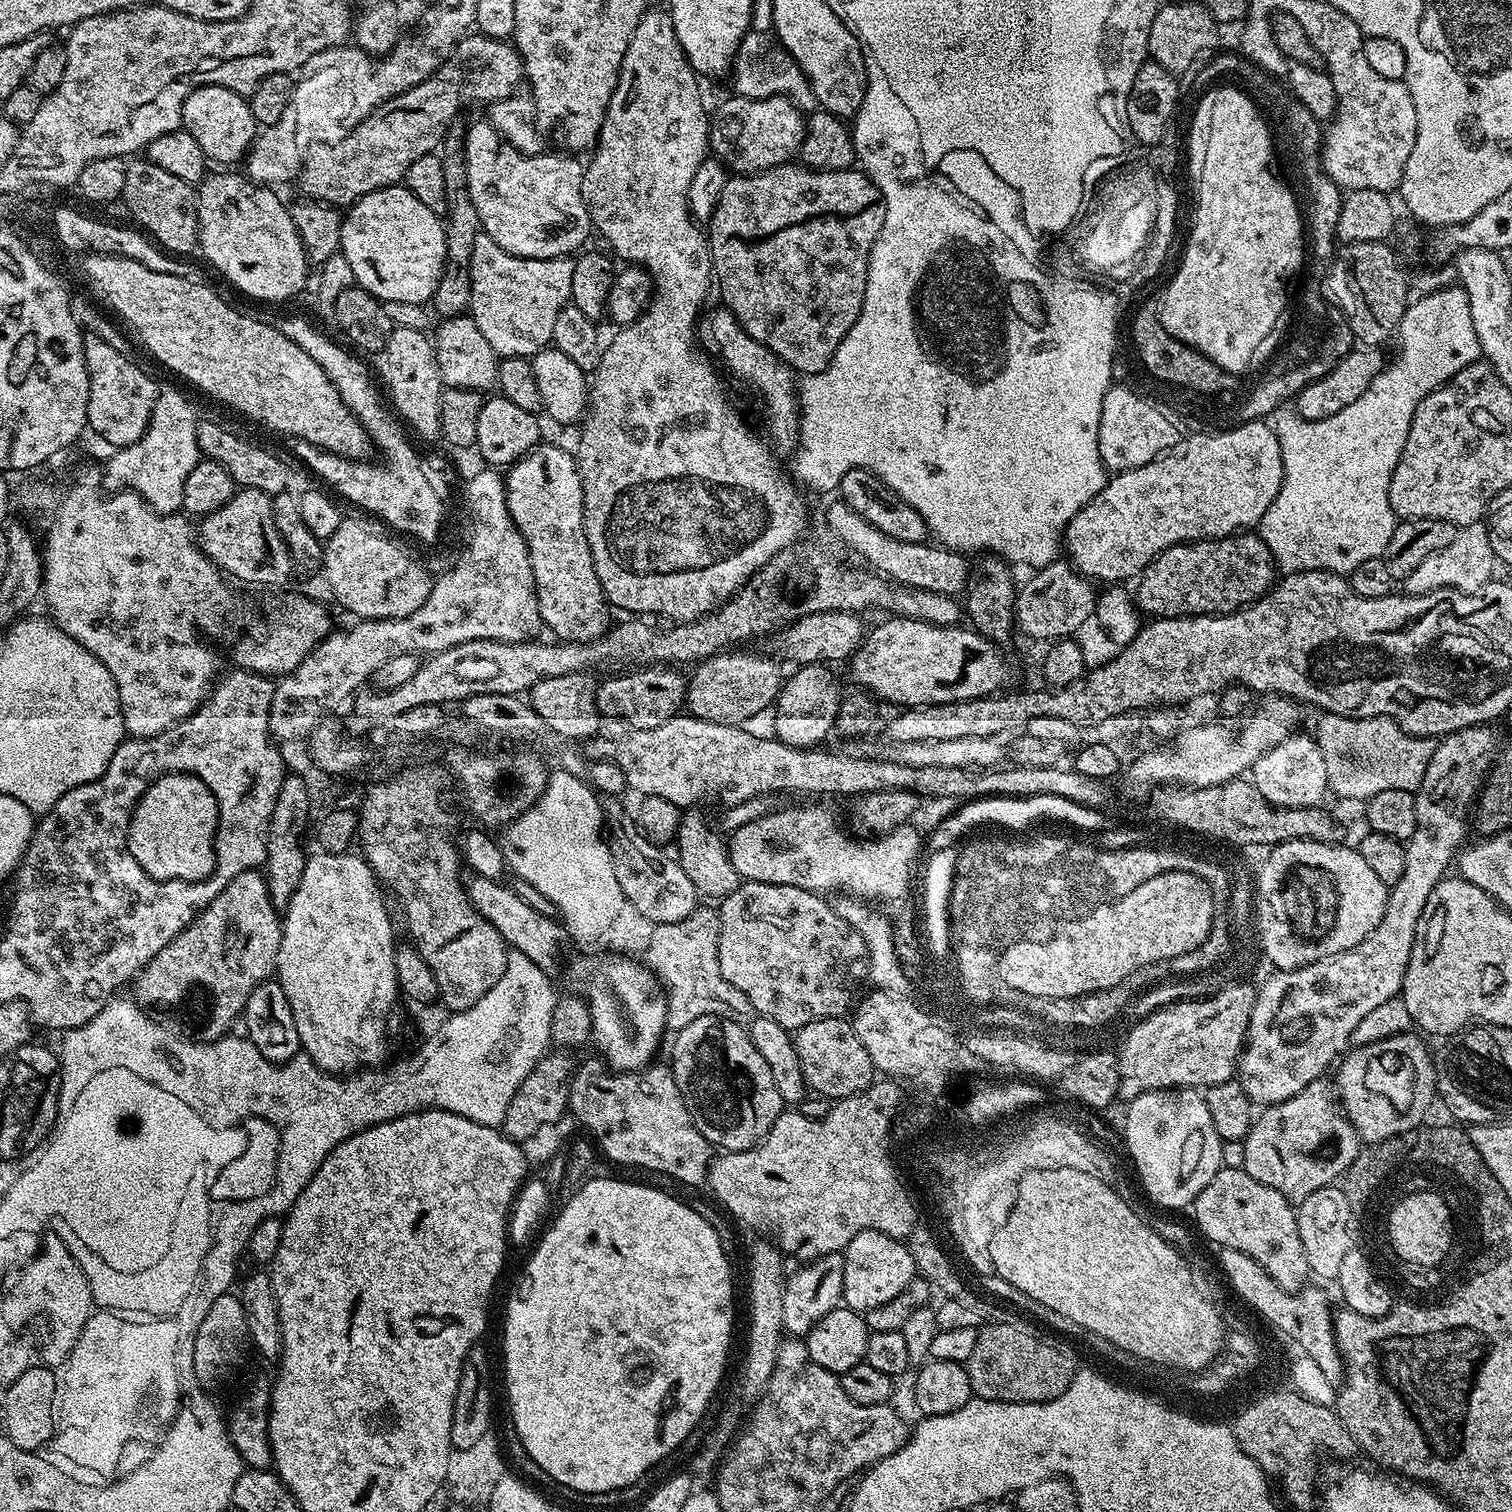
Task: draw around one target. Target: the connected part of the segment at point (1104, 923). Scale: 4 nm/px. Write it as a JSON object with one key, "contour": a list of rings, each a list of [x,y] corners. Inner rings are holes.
{"contour":[[[1160,876],[1160,880],[1152,880],[1152,884],[1144,884],[1144,888],[1136,892],[1126,894],[1125,900],[1120,900],[1120,904],[1112,904],[1112,908],[1099,908],[1094,910],[1093,916],[1088,916],[1081,924],[1071,924],[1064,932],[1060,932],[1057,940],[1051,942],[1038,942],[1034,946],[1017,946],[1009,948],[1008,954],[1002,954],[1002,979],[1003,984],[1008,988],[1020,990],[1022,994],[1034,994],[1035,996],[1053,996],[1054,999],[1070,998],[1071,996],[1086,995],[1088,992],[1100,991],[1103,988],[1112,988],[1122,978],[1134,974],[1147,964],[1156,964],[1160,960],[1173,960],[1206,942],[1206,938],[1211,932],[1212,919],[1215,914],[1215,903],[1212,901],[1212,892],[1204,892],[1204,884],[1200,880],[1192,880],[1192,876]]]}

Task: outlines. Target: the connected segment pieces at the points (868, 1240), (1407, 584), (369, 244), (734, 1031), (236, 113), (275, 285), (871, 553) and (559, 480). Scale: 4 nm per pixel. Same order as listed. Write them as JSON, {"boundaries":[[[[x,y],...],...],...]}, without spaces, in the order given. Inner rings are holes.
{"boundaries":[[[[859,1232],[843,1249],[844,1254],[844,1299],[849,1308],[863,1314],[869,1308],[882,1306],[908,1289],[917,1279],[916,1263],[904,1240],[896,1240],[881,1232]]],[[[1487,523],[1465,524],[1457,531],[1454,542],[1434,554],[1429,554],[1421,564],[1402,582],[1407,595],[1421,596],[1439,588],[1456,588],[1459,592],[1476,592],[1484,588],[1493,579],[1492,567],[1498,561],[1490,546],[1490,534]]],[[[406,187],[379,188],[347,209],[340,225],[340,252],[350,262],[359,287],[383,302],[427,305],[446,258],[443,219]]],[[[699,1016],[675,1036],[670,1059],[672,1077],[678,1082],[694,1126],[709,1144],[724,1152],[756,1147],[786,1105],[778,1086],[774,1086],[774,1074],[748,1037],[747,1027],[722,1016]]],[[[208,84],[205,88],[194,88],[186,98],[182,110],[183,131],[190,133],[194,142],[202,146],[209,161],[217,160],[220,166],[232,166],[245,159],[248,149],[258,135],[258,125],[247,99],[241,93]]],[[[224,170],[221,176],[205,175],[196,194],[196,213],[198,214],[197,241],[199,251],[237,288],[256,300],[269,300],[276,304],[279,300],[288,300],[304,288],[308,280],[310,261],[300,242],[292,213],[275,196],[268,186],[257,186],[243,175],[231,176]]],[[[839,498],[833,500],[833,504],[824,512],[824,520],[828,523],[829,530],[832,531],[846,547],[853,548],[853,550],[865,560],[861,561],[863,561],[869,569],[875,570],[879,575],[896,584],[905,584],[911,588],[921,588],[922,590],[930,590],[931,592],[946,594],[947,596],[959,597],[961,593],[967,589],[970,583],[970,572],[968,576],[969,557],[967,555],[955,550],[949,550],[943,546],[937,546],[932,542],[922,544],[898,542],[898,538],[890,538],[890,534],[882,534],[882,530],[878,530],[878,526],[870,526],[870,522],[866,522],[866,518],[862,518],[862,514],[855,512],[855,510],[853,510],[849,504],[844,503],[843,500]]],[[[541,442],[536,445],[532,451],[525,454],[521,460],[516,461],[507,469],[506,479],[504,480],[505,502],[507,504],[509,514],[512,516],[513,522],[516,524],[517,530],[520,531],[522,538],[527,541],[528,556],[530,566],[532,567],[533,578],[536,587],[537,606],[541,612],[543,627],[549,632],[552,631],[557,641],[560,642],[590,642],[597,640],[599,636],[604,635],[610,627],[610,619],[608,620],[608,612],[610,613],[610,605],[604,595],[598,574],[594,570],[594,562],[590,554],[590,546],[588,539],[584,533],[584,491],[582,490],[582,482],[580,481],[580,469],[577,468],[576,462],[571,451],[563,452],[560,448],[555,448],[552,444]]]]}

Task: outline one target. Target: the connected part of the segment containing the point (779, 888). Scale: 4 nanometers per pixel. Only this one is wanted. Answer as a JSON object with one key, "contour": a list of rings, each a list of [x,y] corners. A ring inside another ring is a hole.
{"contour":[[[753,880],[741,883],[734,894],[730,894],[725,900],[719,901],[718,911],[720,913],[720,933],[718,934],[718,966],[722,970],[722,978],[730,982],[730,986],[742,990],[746,998],[753,1004],[756,1014],[766,1018],[774,1018],[778,1026],[795,1030],[810,1023],[810,1018],[820,1020],[820,1014],[824,1018],[831,1016],[843,1017],[845,1015],[842,1006],[850,1006],[853,1003],[852,992],[856,992],[858,985],[852,981],[854,974],[862,974],[862,968],[868,968],[868,951],[866,942],[862,942],[862,934],[854,930],[848,923],[837,914],[831,903],[827,904],[823,895],[815,892],[807,892],[798,886],[786,886],[785,884],[767,884],[766,882],[754,882]]]}

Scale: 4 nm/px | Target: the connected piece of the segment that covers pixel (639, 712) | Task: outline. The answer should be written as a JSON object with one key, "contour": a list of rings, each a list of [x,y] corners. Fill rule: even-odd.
{"contour":[[[644,666],[641,672],[601,679],[596,689],[596,706],[601,717],[613,716],[625,720],[632,730],[654,730],[671,716],[677,715],[686,704],[686,676],[672,666]]]}

